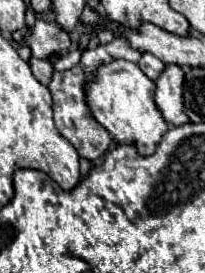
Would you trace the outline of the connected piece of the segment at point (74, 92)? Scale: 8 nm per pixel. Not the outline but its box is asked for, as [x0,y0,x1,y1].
[49,34,141,162]

